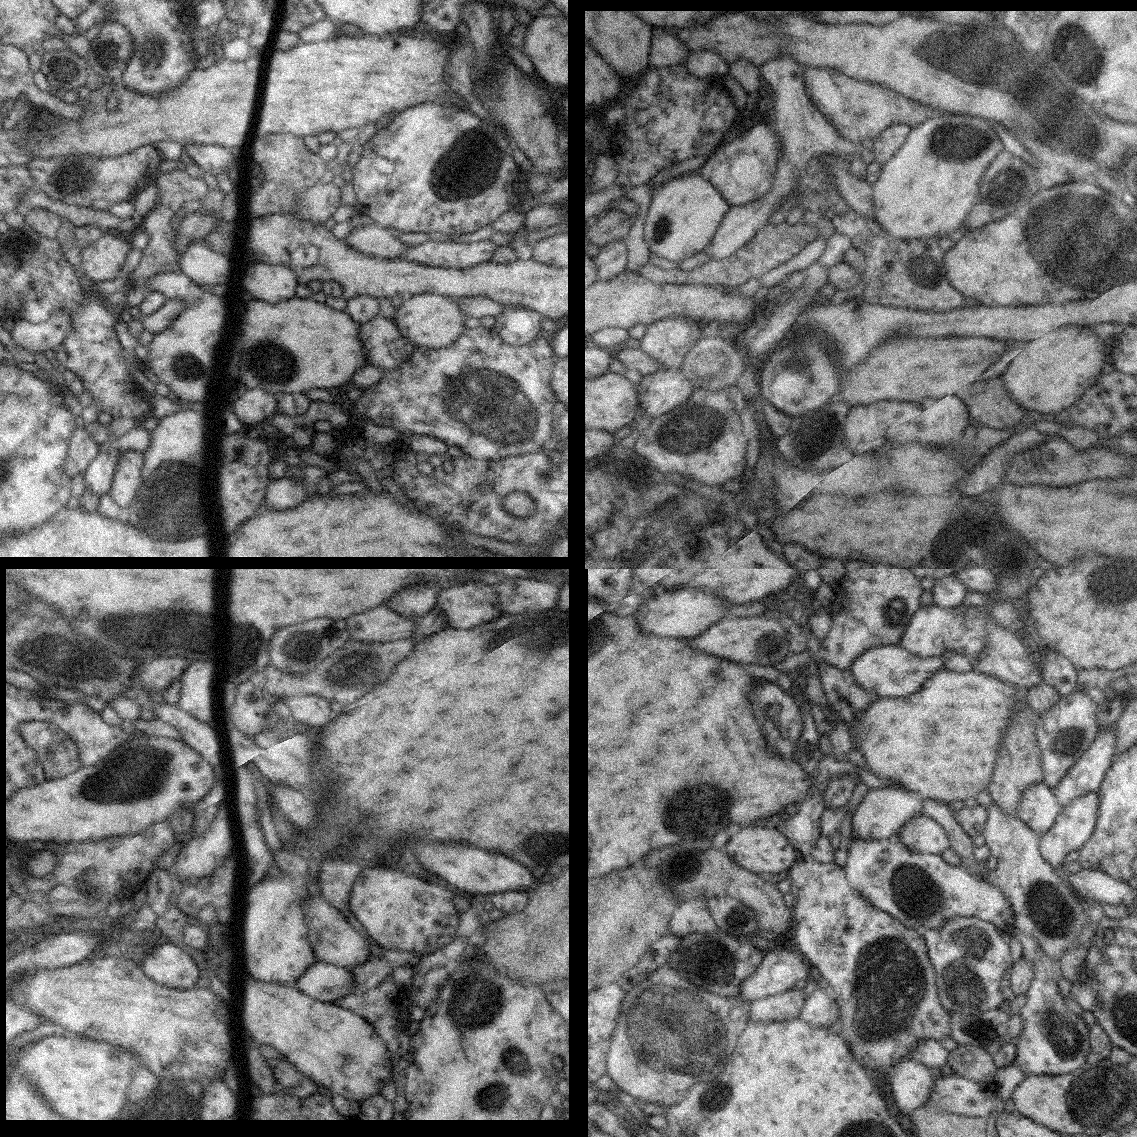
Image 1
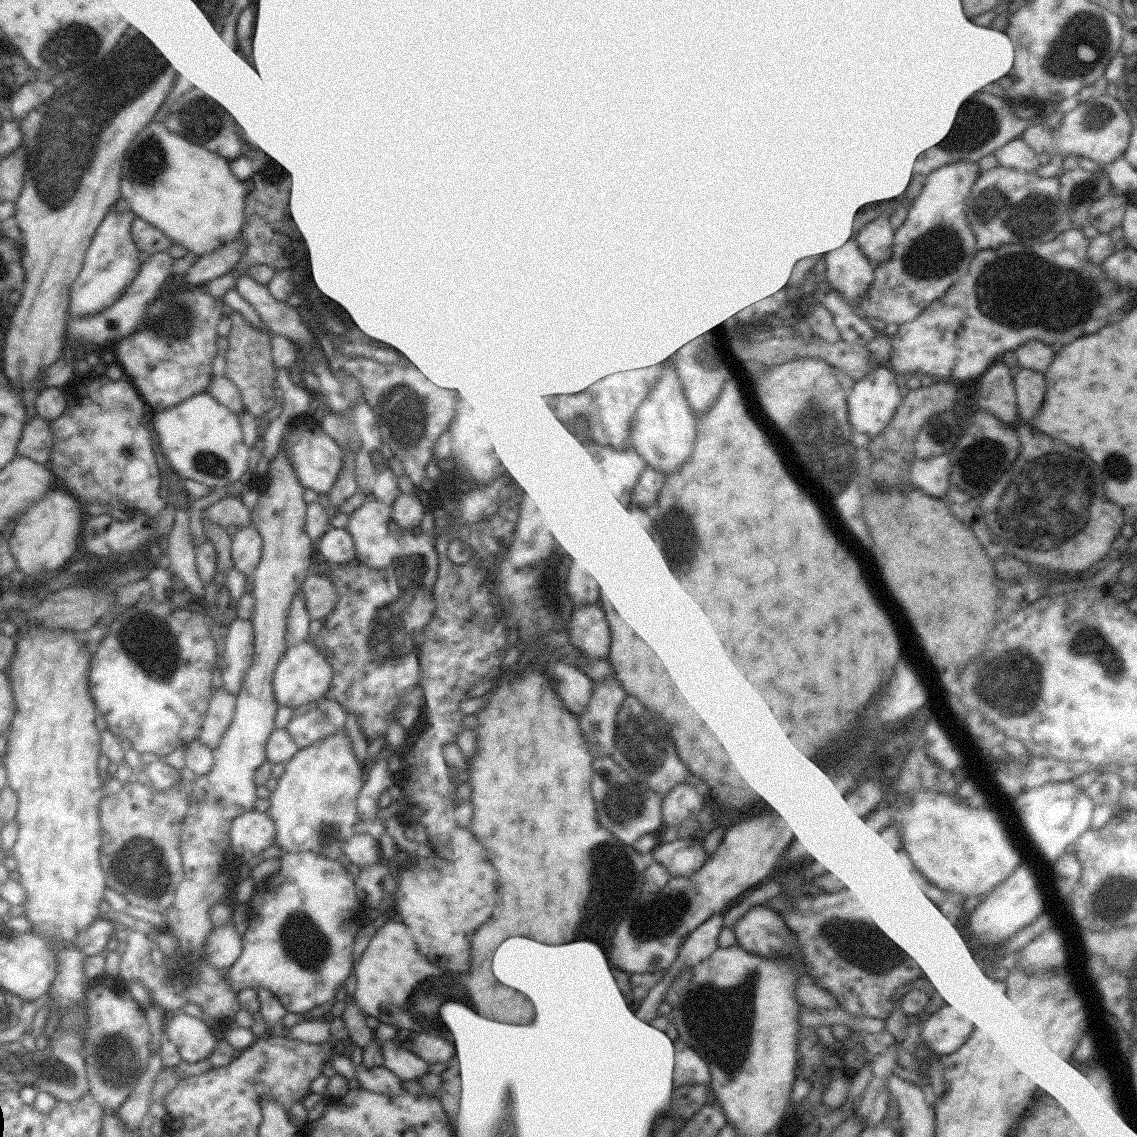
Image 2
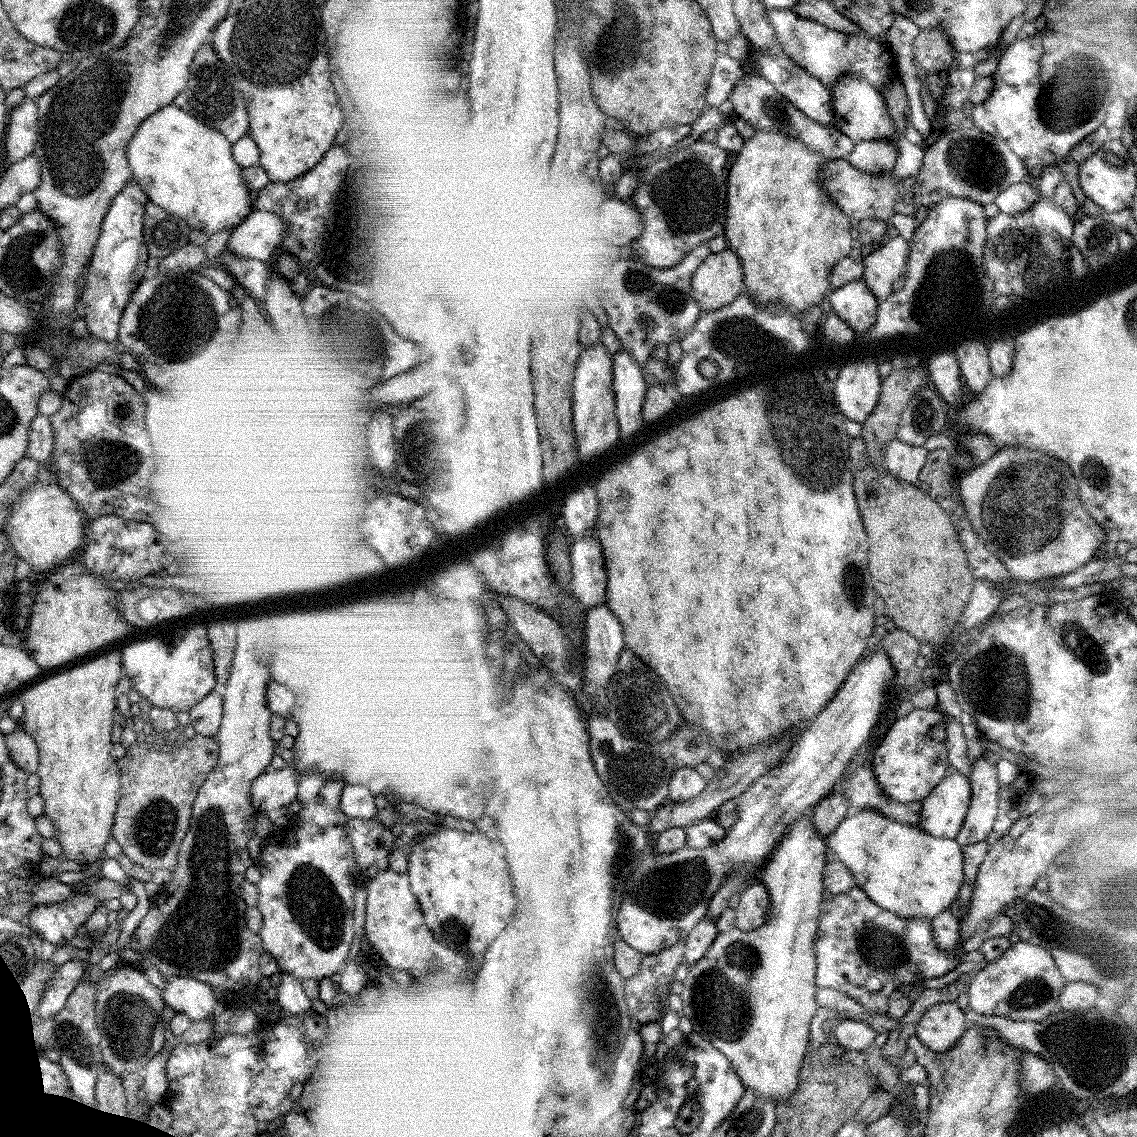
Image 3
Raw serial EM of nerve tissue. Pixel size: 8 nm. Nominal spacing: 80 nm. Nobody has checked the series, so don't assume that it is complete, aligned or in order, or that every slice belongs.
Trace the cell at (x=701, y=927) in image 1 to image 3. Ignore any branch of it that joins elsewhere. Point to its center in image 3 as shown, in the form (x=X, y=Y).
(x=906, y=462)

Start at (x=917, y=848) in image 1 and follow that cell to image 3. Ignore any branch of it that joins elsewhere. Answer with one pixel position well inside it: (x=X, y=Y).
(x=879, y=272)

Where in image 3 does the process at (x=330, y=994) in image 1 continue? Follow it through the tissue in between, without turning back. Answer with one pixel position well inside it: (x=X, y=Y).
(x=983, y=812)

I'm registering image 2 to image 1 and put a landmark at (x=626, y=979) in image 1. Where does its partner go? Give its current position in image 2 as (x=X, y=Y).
(x=991, y=545)

